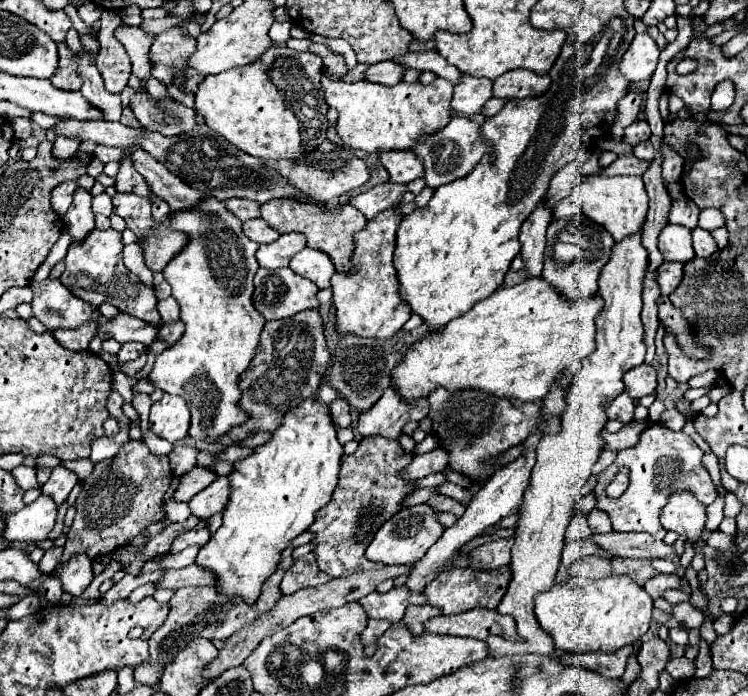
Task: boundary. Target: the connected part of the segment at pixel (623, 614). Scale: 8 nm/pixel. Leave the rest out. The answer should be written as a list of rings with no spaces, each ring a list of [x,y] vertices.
[[[574,576],[562,586],[552,586],[548,592],[538,594],[536,598],[536,618],[544,632],[548,632],[554,640],[554,650],[558,654],[562,652],[616,652],[626,644],[632,644],[640,640],[648,628],[652,618],[652,598],[650,594],[638,586],[628,576],[608,576],[604,580],[584,580],[580,584],[580,578]]]

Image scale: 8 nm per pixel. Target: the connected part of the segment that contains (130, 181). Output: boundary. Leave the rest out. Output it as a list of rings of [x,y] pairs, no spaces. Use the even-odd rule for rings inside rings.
[[[130,158],[122,160],[122,168],[116,176],[116,190],[118,192],[130,192],[130,194],[138,194],[138,196],[150,196],[150,186],[146,184],[146,180],[134,170],[134,166],[130,164]]]

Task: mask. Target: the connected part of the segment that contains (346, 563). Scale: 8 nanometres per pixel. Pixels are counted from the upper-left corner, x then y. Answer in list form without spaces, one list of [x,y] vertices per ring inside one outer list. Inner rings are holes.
[[[368,436],[358,444],[358,450],[350,456],[342,456],[338,486],[326,508],[316,514],[310,532],[316,534],[314,554],[318,556],[318,568],[332,578],[344,578],[360,570],[380,568],[382,564],[364,558],[364,550],[372,542],[376,530],[400,510],[404,496],[414,492],[414,486],[402,480],[398,474],[412,460],[412,454],[404,452],[396,440],[382,436]]]

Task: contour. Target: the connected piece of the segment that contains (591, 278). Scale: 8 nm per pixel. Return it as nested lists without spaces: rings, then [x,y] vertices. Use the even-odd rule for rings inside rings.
[[[574,214],[574,216],[568,216],[568,218],[558,218],[558,220],[554,220],[548,226],[548,234],[546,234],[546,260],[544,260],[542,278],[548,280],[550,284],[554,284],[554,288],[558,292],[562,292],[564,296],[568,296],[572,300],[590,298],[590,294],[598,292],[598,272],[604,268],[606,260],[610,258],[612,244],[614,244],[614,238],[600,224],[594,224],[586,214]],[[556,242],[578,242],[578,248],[584,248],[584,254],[578,254],[568,266],[558,264],[552,258]]]

